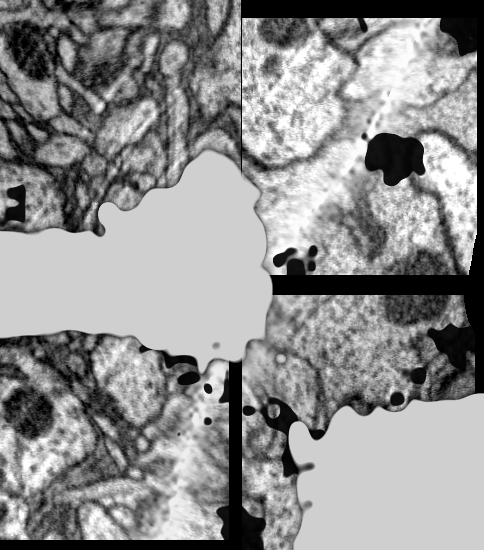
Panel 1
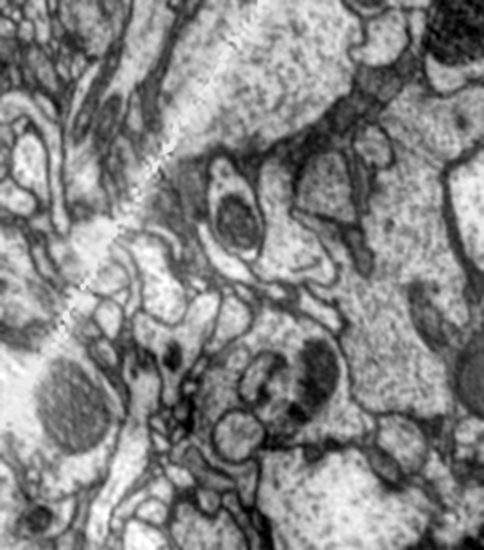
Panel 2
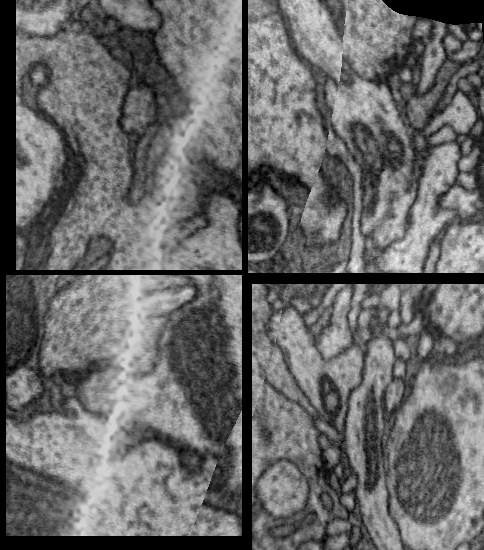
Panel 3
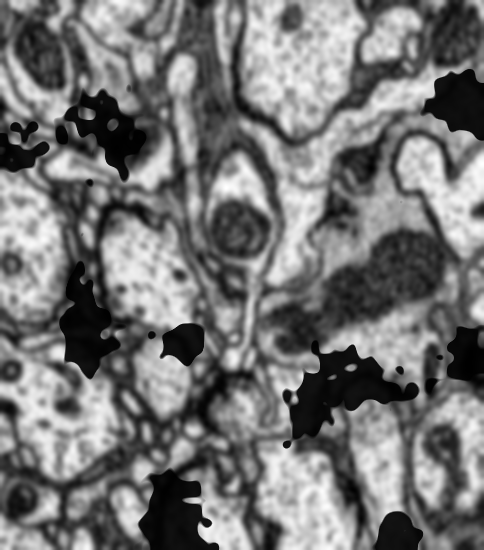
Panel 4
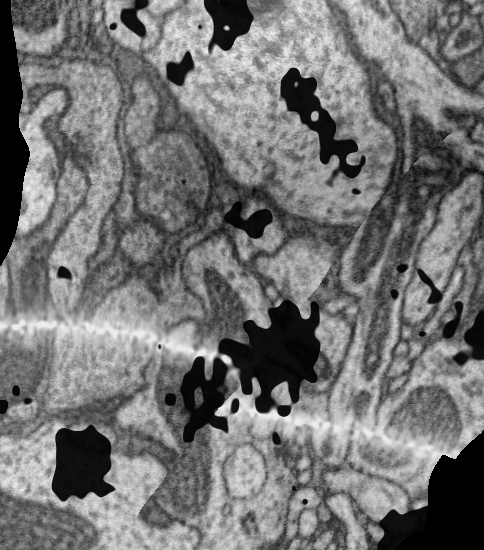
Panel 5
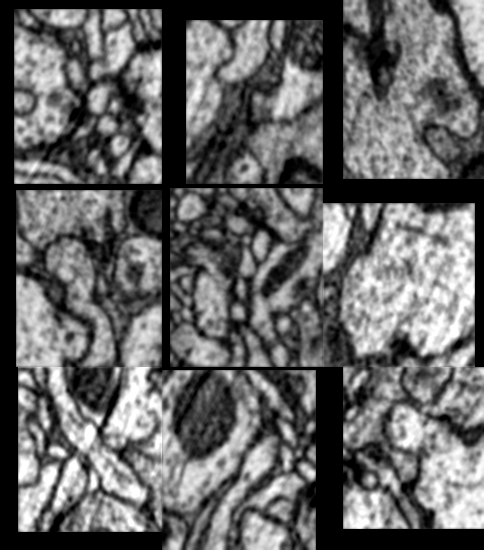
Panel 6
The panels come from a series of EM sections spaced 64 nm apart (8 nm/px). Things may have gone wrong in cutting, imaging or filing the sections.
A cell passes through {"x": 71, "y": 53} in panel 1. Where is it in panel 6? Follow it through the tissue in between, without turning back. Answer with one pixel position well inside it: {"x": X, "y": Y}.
{"x": 262, "y": 244}

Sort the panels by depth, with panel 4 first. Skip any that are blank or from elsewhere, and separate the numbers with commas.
4, 1, 6, 2, 3, 5

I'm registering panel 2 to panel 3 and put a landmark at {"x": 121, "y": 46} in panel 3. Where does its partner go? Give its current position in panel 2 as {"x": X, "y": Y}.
{"x": 384, "y": 88}

